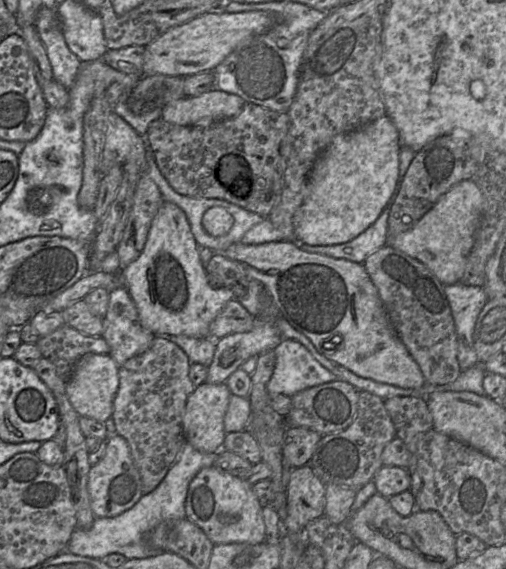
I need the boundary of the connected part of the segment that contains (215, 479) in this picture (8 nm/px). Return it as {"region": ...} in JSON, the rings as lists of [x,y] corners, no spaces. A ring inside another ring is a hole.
{"region":[[[215,466],[201,469],[189,484],[185,501],[186,518],[203,530],[216,544],[265,541],[262,507],[245,479],[223,472]]]}

